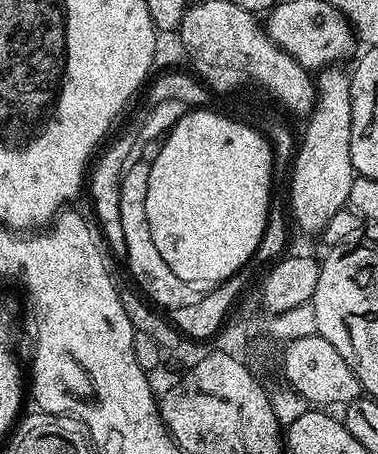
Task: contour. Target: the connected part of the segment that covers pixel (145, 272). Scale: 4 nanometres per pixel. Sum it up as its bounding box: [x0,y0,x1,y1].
[121,159,204,313]

